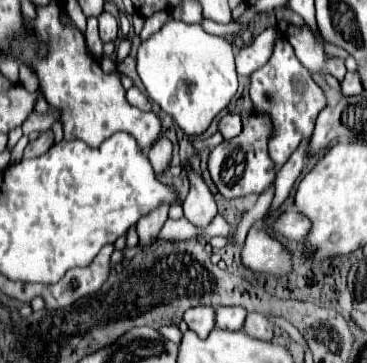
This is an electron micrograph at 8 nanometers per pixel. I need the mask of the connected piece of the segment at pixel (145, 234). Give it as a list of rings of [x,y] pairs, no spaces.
[[[163,204],[161,208],[155,208],[153,212],[149,212],[149,216],[143,216],[139,222],[137,222],[137,232],[139,232],[139,242],[145,244],[145,246],[151,246],[157,232],[161,230],[163,222],[167,220],[167,210],[169,210],[169,204]]]

